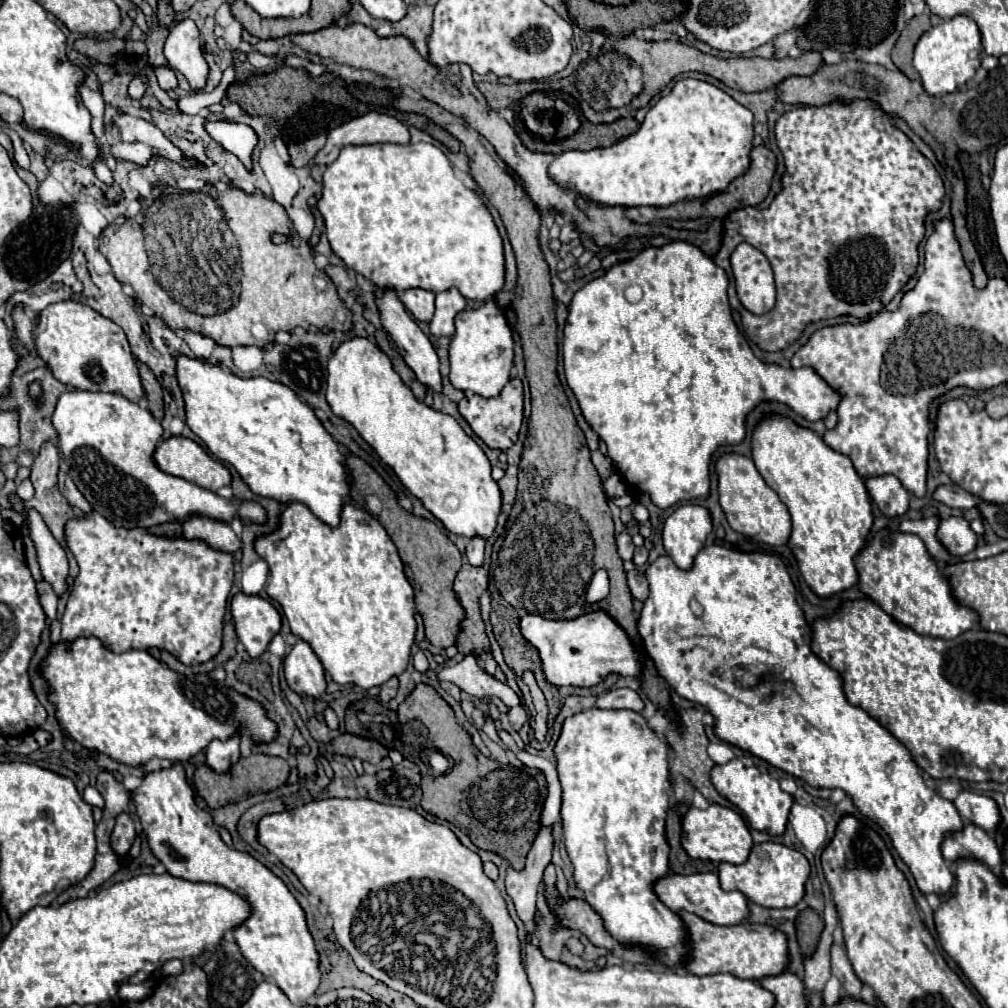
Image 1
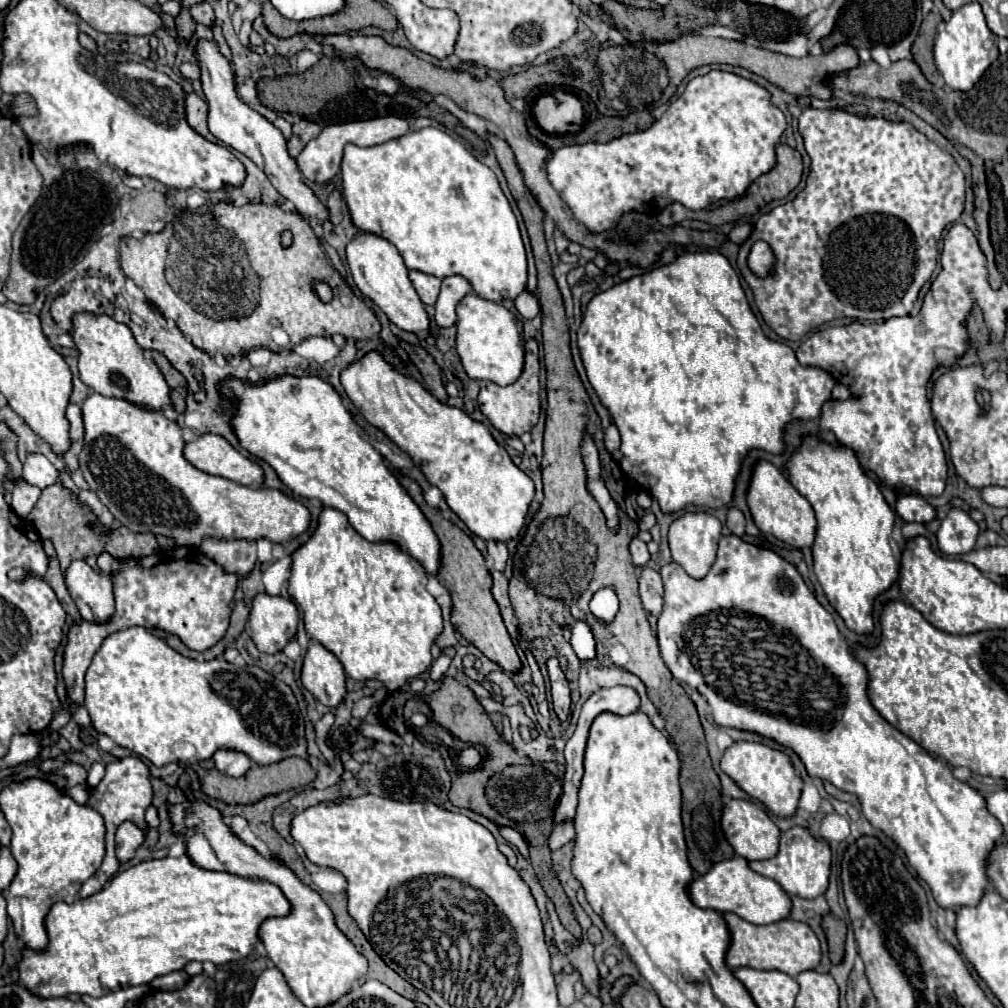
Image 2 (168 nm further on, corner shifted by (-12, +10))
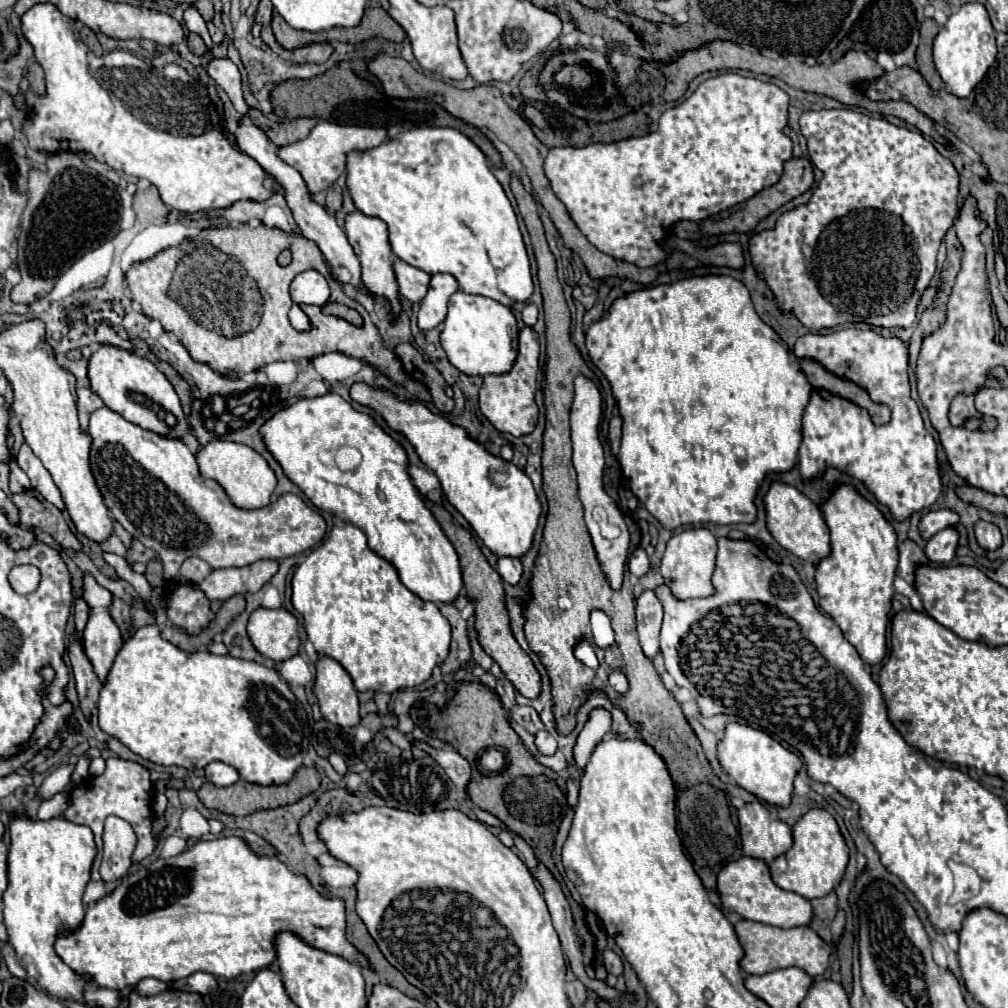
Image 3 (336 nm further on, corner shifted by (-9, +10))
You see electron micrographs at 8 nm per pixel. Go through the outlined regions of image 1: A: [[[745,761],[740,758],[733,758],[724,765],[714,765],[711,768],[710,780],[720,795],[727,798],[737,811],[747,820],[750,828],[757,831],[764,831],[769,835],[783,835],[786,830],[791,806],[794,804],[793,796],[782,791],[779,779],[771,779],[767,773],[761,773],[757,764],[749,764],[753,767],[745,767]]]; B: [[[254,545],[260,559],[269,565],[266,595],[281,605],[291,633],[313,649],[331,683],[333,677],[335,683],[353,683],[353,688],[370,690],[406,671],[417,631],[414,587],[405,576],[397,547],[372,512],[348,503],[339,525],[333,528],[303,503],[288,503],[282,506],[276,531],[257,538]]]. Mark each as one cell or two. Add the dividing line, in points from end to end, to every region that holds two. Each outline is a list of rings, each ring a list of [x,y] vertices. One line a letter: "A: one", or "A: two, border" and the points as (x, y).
A: one
B: one

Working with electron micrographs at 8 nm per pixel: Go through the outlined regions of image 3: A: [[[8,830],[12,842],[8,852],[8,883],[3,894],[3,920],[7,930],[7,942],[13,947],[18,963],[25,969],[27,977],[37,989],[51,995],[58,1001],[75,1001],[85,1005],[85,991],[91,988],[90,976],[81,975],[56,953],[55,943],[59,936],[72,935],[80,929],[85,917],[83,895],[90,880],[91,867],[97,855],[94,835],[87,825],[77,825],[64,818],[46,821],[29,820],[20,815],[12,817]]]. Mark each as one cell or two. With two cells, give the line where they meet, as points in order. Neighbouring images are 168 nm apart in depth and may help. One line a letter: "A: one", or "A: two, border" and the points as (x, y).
A: one

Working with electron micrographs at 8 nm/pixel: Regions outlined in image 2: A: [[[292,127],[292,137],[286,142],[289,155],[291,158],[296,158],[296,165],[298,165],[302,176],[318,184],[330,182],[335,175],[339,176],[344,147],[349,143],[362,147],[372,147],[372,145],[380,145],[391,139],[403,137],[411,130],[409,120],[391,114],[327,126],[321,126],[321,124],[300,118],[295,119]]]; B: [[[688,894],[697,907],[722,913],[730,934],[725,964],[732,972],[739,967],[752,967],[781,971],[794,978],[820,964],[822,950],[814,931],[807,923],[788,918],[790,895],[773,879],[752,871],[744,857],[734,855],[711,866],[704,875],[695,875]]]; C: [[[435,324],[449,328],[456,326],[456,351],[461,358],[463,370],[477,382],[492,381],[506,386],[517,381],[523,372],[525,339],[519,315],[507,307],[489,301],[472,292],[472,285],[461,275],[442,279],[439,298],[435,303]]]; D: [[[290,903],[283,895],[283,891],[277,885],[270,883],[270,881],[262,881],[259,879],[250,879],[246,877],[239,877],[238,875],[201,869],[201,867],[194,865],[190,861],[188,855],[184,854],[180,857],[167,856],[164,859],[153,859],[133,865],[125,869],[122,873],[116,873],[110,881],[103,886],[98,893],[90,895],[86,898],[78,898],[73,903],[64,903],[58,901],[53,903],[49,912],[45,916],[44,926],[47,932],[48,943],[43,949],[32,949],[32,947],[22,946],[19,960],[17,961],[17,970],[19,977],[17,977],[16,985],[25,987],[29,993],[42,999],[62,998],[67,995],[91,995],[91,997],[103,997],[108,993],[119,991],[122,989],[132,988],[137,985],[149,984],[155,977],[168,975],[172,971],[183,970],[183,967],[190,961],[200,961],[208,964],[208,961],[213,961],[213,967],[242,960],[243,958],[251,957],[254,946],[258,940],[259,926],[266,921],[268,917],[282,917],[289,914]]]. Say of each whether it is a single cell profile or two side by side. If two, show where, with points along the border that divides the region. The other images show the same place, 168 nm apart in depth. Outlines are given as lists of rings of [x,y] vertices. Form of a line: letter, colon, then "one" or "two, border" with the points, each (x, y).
A: two, border (324, 126), (322, 131), (295, 157)
B: two, border (722, 913), (734, 912), (756, 924), (766, 924), (781, 918), (787, 918)
C: two, border (471, 292), (456, 305), (457, 318), (454, 323), (455, 325)
D: one

